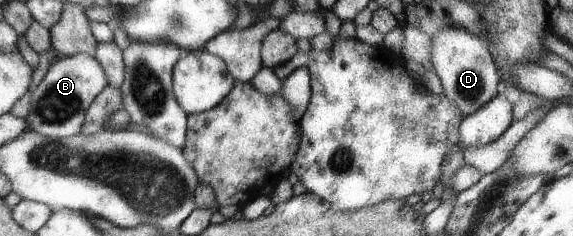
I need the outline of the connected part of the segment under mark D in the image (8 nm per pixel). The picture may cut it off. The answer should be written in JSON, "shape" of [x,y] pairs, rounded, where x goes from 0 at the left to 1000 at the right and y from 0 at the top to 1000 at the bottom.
{"shape":[[[782,114],[764,157],[752,161],[752,191],[752,280],[768,339],[773,403],[799,453],[806,492],[827,479],[864,411],[869,314],[845,157],[808,119]]]}

